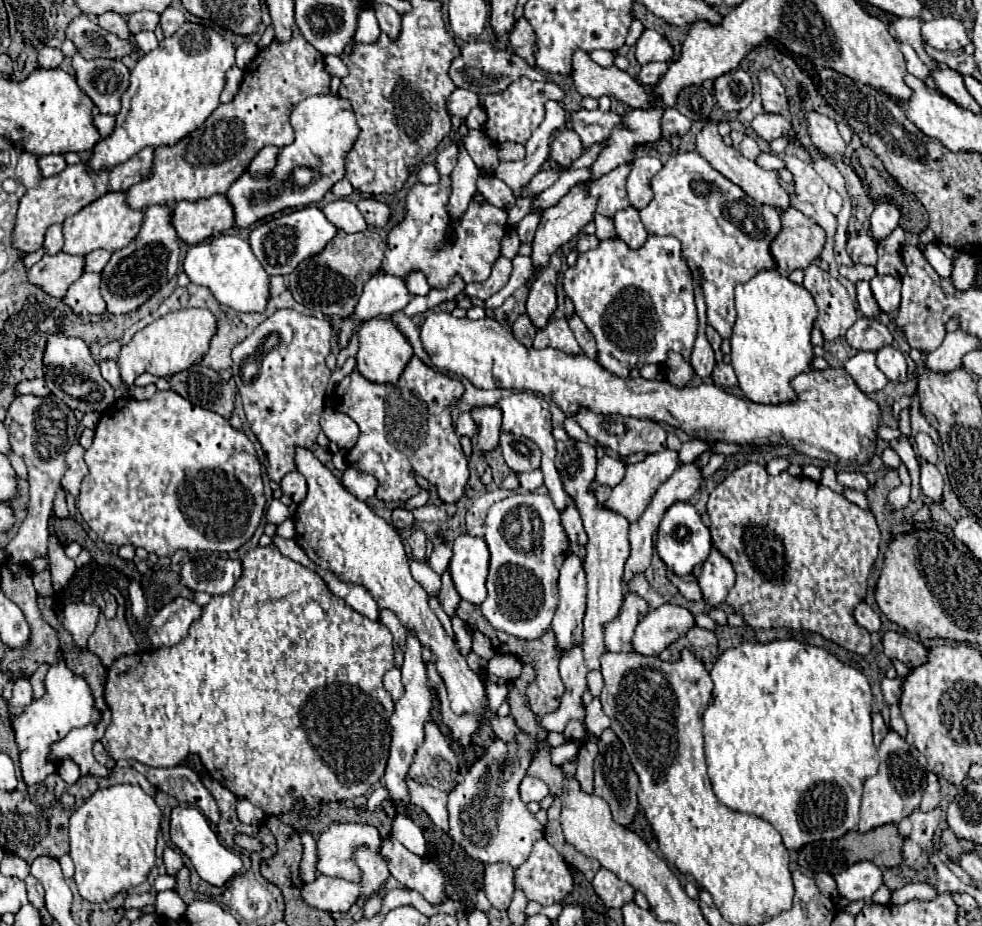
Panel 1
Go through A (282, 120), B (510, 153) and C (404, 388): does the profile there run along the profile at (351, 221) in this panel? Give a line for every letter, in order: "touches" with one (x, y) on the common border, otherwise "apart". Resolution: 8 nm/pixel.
A: apart
B: apart
C: apart

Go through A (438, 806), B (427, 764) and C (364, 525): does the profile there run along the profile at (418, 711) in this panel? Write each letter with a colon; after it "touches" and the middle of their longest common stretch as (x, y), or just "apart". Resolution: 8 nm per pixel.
A: touches (407, 789)
B: touches (418, 746)
C: touches (417, 636)

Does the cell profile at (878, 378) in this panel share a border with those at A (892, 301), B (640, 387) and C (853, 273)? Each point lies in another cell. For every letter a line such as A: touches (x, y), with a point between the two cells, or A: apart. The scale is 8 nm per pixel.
A: apart
B: touches (855, 383)
C: apart

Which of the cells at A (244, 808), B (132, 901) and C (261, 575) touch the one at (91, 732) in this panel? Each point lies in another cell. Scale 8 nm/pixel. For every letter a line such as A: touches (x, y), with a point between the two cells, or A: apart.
A: apart
B: apart
C: touches (108, 724)

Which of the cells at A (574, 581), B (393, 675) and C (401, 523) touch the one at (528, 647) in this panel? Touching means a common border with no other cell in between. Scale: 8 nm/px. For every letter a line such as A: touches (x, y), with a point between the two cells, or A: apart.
A: touches (555, 639)
B: apart
C: apart

